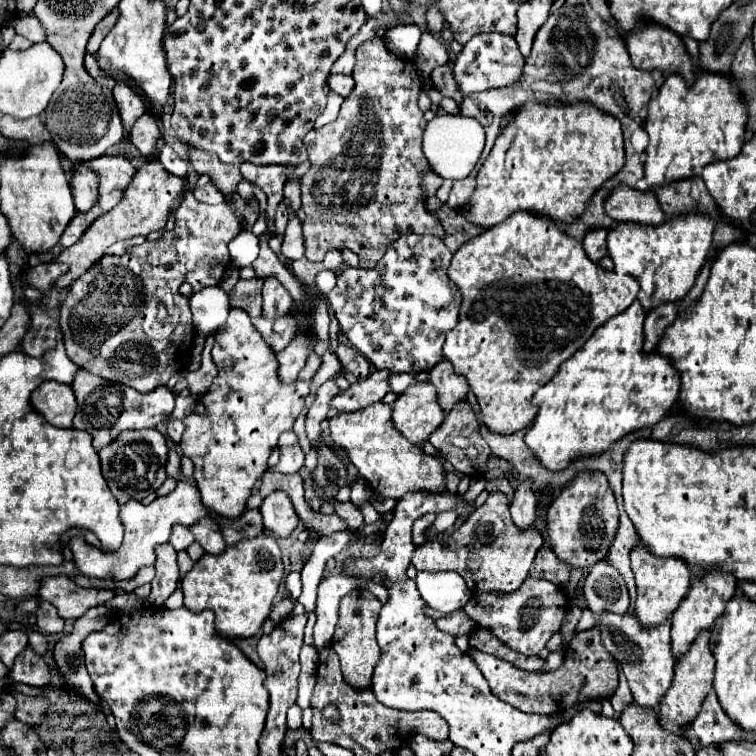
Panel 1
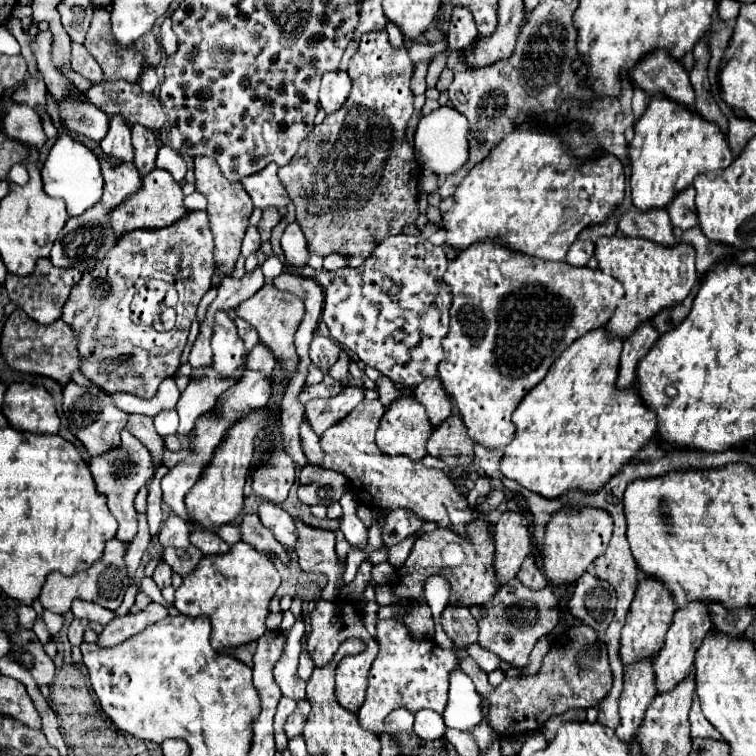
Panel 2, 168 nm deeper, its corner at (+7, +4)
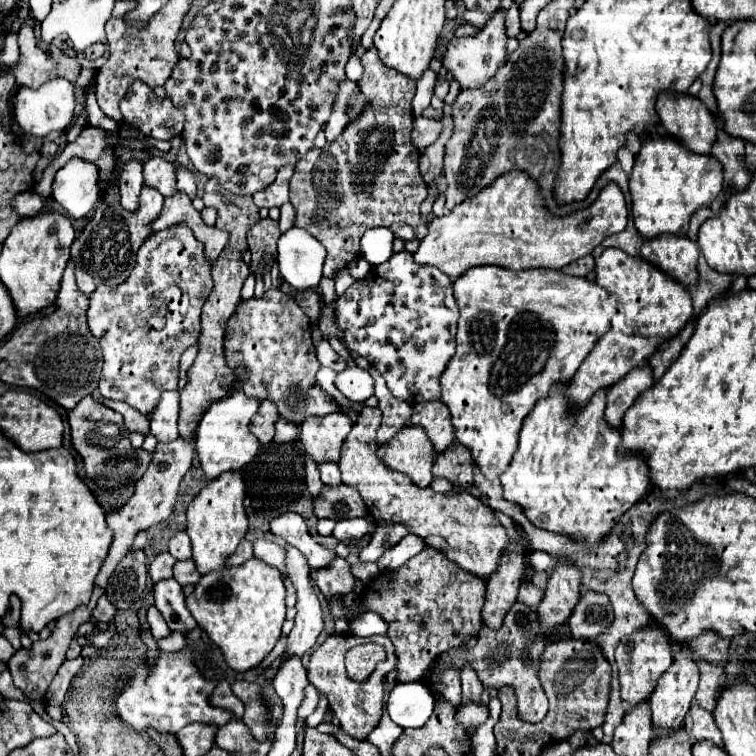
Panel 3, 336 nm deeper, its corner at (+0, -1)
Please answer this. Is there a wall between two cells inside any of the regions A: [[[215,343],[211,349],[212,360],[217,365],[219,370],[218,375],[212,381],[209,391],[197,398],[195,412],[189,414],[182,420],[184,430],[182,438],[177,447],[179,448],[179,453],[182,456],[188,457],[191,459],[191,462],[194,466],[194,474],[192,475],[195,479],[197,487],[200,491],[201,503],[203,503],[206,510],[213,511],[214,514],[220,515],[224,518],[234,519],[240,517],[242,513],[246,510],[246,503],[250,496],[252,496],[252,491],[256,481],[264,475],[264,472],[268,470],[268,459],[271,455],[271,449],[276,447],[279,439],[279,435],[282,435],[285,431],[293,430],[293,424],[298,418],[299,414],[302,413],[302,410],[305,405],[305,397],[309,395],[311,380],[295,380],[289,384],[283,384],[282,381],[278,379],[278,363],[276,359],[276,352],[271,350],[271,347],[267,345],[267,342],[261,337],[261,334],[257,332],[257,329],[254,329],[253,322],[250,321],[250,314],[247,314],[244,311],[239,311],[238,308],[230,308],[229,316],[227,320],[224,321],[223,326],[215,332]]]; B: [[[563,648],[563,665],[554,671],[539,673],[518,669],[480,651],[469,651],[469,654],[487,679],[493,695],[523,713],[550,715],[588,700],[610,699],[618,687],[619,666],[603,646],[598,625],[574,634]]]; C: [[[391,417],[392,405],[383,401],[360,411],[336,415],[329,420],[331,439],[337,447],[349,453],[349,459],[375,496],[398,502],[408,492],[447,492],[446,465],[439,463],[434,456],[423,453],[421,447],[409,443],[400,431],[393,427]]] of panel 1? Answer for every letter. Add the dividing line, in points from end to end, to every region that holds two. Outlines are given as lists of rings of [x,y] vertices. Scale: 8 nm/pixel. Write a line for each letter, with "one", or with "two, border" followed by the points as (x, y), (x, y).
A: one
B: one
C: one

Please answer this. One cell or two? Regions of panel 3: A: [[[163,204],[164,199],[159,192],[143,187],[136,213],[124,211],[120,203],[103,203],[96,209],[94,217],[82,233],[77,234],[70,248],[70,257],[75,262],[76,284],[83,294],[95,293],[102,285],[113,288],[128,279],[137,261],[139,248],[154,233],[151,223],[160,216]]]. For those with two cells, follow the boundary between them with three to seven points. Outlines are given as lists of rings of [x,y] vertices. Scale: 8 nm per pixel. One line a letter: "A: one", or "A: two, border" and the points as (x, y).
A: one

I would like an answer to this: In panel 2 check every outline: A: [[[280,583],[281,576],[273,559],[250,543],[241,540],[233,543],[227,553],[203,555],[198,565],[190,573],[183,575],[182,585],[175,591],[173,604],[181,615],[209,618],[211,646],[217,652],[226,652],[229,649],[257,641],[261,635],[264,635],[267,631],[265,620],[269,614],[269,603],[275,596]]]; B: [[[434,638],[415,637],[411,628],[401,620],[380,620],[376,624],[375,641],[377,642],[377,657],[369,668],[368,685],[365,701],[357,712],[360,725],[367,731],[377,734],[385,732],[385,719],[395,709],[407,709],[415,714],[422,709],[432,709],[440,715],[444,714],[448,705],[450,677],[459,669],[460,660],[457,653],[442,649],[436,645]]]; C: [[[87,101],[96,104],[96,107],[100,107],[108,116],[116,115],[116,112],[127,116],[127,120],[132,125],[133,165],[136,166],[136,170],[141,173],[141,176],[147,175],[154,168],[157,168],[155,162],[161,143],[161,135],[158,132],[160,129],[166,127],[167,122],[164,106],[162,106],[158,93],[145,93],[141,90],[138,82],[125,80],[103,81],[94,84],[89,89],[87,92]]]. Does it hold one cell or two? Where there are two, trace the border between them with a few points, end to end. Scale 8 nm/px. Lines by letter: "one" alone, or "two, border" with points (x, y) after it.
A: one
B: one
C: two, border (132, 125), (139, 123), (157, 132)

